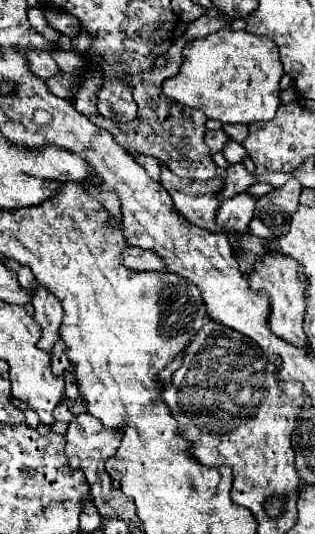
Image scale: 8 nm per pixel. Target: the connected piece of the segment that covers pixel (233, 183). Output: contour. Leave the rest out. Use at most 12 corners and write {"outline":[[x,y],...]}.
{"outline":[[242,164],[228,166],[218,200],[232,198],[256,182]]}

